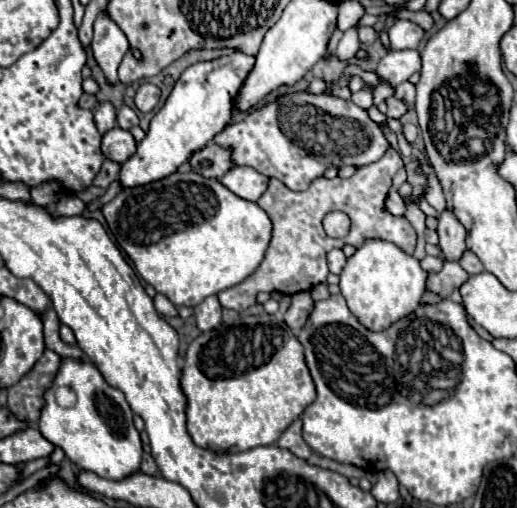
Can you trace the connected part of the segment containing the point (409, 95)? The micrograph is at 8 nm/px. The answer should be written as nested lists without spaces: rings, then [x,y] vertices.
[[[403,82],[395,88],[395,98],[403,100],[409,108],[415,106],[415,86],[411,82]]]

